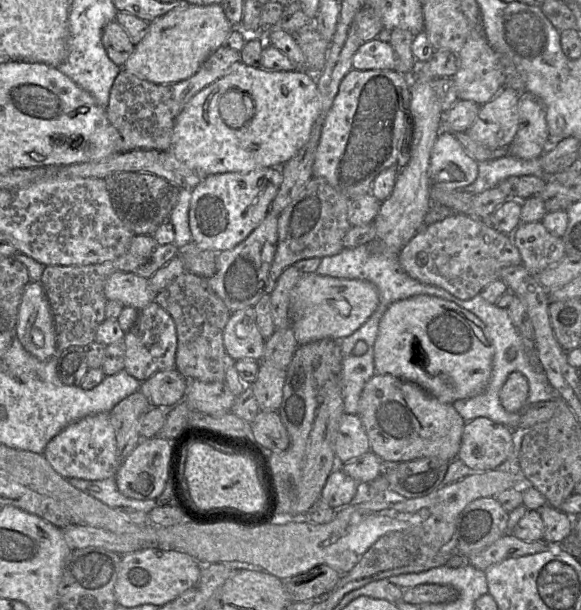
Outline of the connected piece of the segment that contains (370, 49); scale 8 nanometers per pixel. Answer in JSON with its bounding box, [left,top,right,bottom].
[352,38,395,70]

